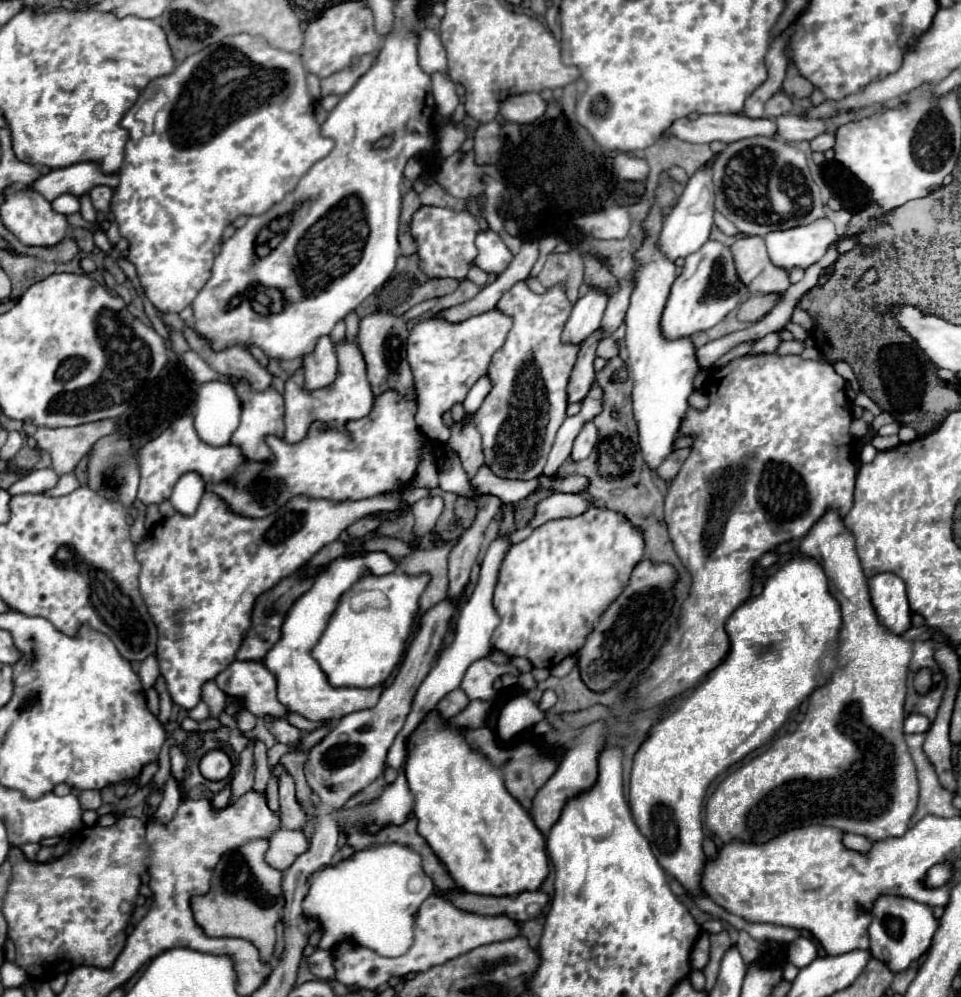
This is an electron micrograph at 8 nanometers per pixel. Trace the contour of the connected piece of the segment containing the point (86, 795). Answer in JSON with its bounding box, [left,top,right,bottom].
[80,791,102,809]

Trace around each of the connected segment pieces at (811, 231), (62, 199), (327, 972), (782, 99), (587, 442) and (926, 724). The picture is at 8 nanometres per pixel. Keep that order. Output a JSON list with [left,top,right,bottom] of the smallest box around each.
[[766,219,838,267],[52,195,80,215],[308,949,334,981],[766,93,792,119],[572,421,598,461],[904,713,930,733]]

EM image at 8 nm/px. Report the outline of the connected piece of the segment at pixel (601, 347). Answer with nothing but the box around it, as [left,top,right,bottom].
[596,337,618,359]

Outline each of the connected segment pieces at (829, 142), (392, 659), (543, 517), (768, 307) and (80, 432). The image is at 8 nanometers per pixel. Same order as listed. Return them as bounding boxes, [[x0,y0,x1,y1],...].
[[810,133,834,151],[312,571,428,689],[530,493,598,527],[738,293,782,321],[34,419,116,475]]

